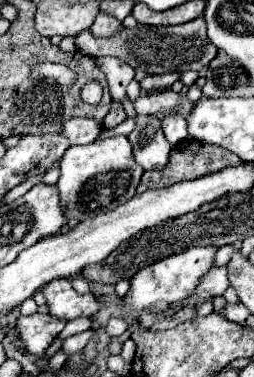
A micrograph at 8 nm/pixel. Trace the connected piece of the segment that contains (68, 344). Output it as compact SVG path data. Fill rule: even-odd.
M88 329L88 331L84 331L84 333L72 335L72 337L68 337L68 339L64 341L64 351L70 353L70 355L74 355L74 353L82 351L92 337L94 337L94 329Z

